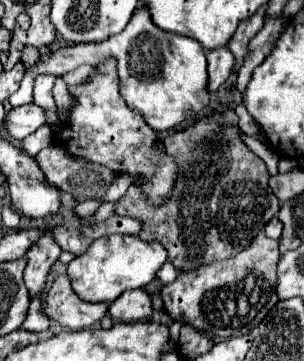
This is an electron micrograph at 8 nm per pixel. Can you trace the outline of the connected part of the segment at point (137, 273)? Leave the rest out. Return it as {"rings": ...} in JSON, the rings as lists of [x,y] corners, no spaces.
{"rings":[[[106,235],[96,239],[86,253],[70,261],[70,281],[76,295],[84,301],[106,301],[112,303],[120,293],[128,289],[146,287],[158,273],[158,279],[168,285],[178,277],[178,269],[166,261],[166,251],[156,241],[142,241],[138,235]]]}

